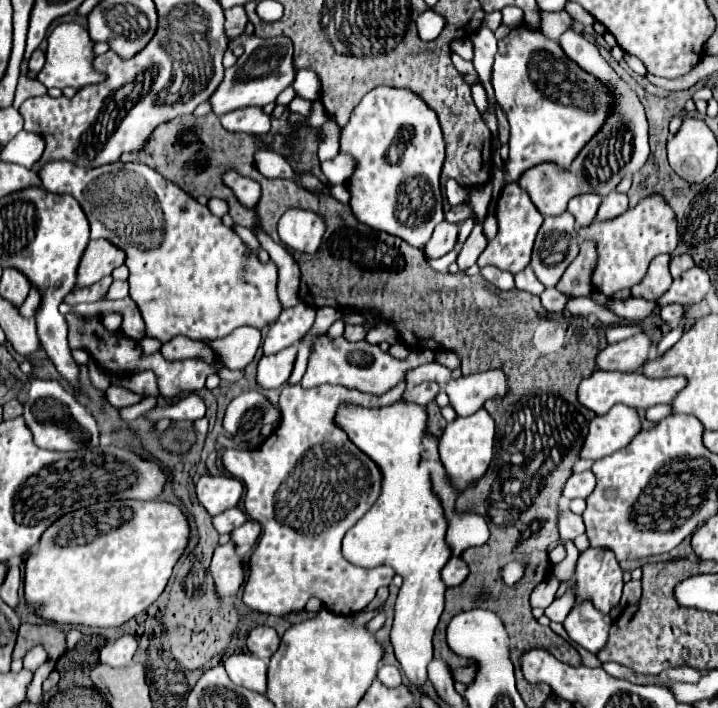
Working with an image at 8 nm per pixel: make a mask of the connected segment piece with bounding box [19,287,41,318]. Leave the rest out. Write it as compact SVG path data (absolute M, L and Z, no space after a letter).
M31 287L29 296L26 298L22 306L19 308L19 313L25 318L31 318L35 316L36 310L40 305L40 295L36 288Z

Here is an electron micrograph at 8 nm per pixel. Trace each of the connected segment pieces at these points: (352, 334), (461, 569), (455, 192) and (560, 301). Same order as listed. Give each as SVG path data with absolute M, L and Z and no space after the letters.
M346 326L344 328L344 338L348 338L348 342L360 342L364 340L366 330L362 326Z
M450 558L442 570L442 580L446 586L458 586L468 576L468 568L460 558Z
M448 180L446 182L446 198L450 204L462 204L462 202L468 202L468 190L462 188L456 180Z
M546 288L540 296L542 306L546 308L546 312L562 312L564 304L568 302L568 296L564 296L562 292L558 292L556 288Z

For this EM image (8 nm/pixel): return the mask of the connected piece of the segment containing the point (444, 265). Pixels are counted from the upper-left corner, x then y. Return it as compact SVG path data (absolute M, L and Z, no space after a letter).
M452 250L450 254L446 254L446 256L442 256L442 258L438 258L438 260L430 260L430 266L434 268L434 270L438 270L438 272L448 272L448 266L452 264L452 262L456 262L456 250Z

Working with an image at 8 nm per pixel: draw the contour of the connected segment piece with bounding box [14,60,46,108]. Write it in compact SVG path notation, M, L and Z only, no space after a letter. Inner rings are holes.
M22 60L22 68L20 68L20 78L18 78L18 86L16 86L16 96L14 96L14 108L20 108L20 104L30 98L30 96L42 96L46 94L46 88L30 76L28 70L28 62Z

